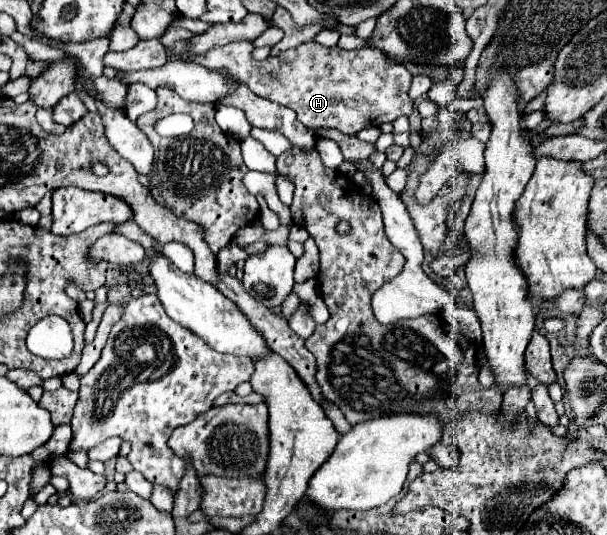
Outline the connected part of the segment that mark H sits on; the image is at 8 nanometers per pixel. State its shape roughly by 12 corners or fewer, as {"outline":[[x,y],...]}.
{"outline":[[253,42],[193,58],[295,110],[315,134],[413,112],[411,72],[375,48]]}

